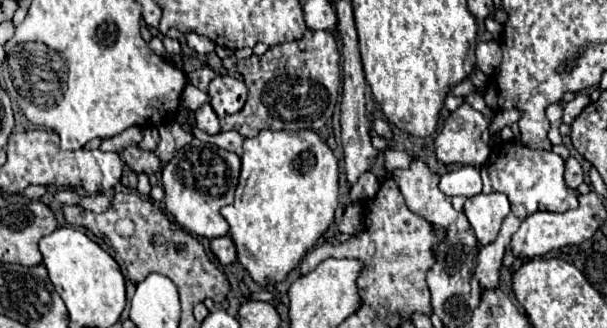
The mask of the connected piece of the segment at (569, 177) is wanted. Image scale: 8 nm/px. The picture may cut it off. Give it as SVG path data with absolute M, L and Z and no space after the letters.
M569 157L565 161L565 183L571 189L577 189L583 183L583 169L575 157Z

